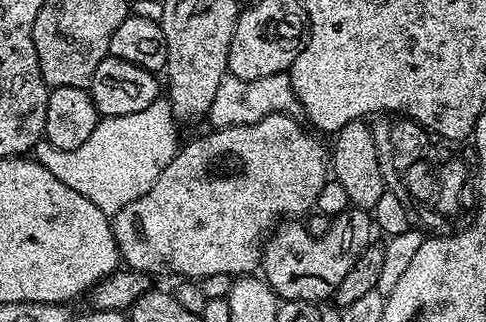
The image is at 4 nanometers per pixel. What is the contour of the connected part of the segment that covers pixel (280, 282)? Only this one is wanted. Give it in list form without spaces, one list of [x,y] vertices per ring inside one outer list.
[[[346,209],[336,218],[336,230],[322,237],[310,236],[301,223],[282,222],[273,229],[262,250],[261,275],[271,290],[282,300],[309,300],[323,302],[337,293],[344,274],[354,267],[356,258],[365,248],[371,247],[372,216],[367,209]]]

